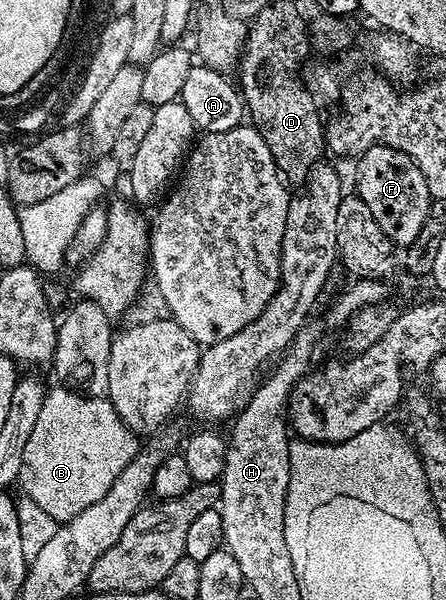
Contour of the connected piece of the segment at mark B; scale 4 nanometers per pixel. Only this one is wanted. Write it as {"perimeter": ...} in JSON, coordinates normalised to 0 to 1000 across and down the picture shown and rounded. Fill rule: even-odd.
{"perimeter":[[[141,645],[112,647],[61,742],[54,743],[43,808],[52,812],[52,822],[78,835],[112,865],[148,872],[217,838],[249,815],[258,798],[305,762],[309,750],[309,727],[289,717],[238,660],[195,662]]]}

